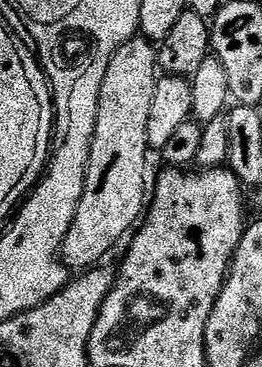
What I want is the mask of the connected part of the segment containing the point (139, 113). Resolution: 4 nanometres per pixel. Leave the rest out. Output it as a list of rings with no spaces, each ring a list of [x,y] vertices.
[[[141,36],[129,38],[112,56],[108,72],[104,72],[84,192],[68,228],[68,236],[62,241],[60,258],[71,271],[85,272],[97,267],[101,263],[98,261],[122,237],[125,239],[143,217],[148,202],[148,116],[152,113],[152,96],[156,96],[159,77],[155,43]]]

